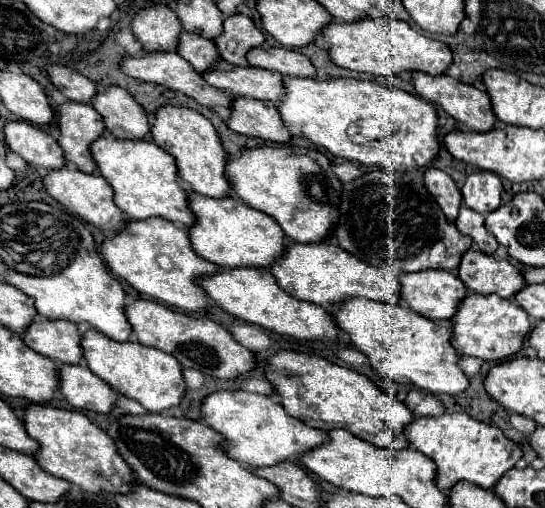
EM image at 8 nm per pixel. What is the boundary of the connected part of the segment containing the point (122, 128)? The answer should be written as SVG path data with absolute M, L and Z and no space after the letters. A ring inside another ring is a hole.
M104 87L90 103L104 121L108 133L118 139L144 139L150 131L150 121L144 109L122 89Z

